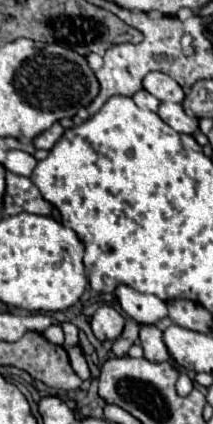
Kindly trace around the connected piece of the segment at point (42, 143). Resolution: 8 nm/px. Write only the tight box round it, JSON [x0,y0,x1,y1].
[34,123,64,151]

